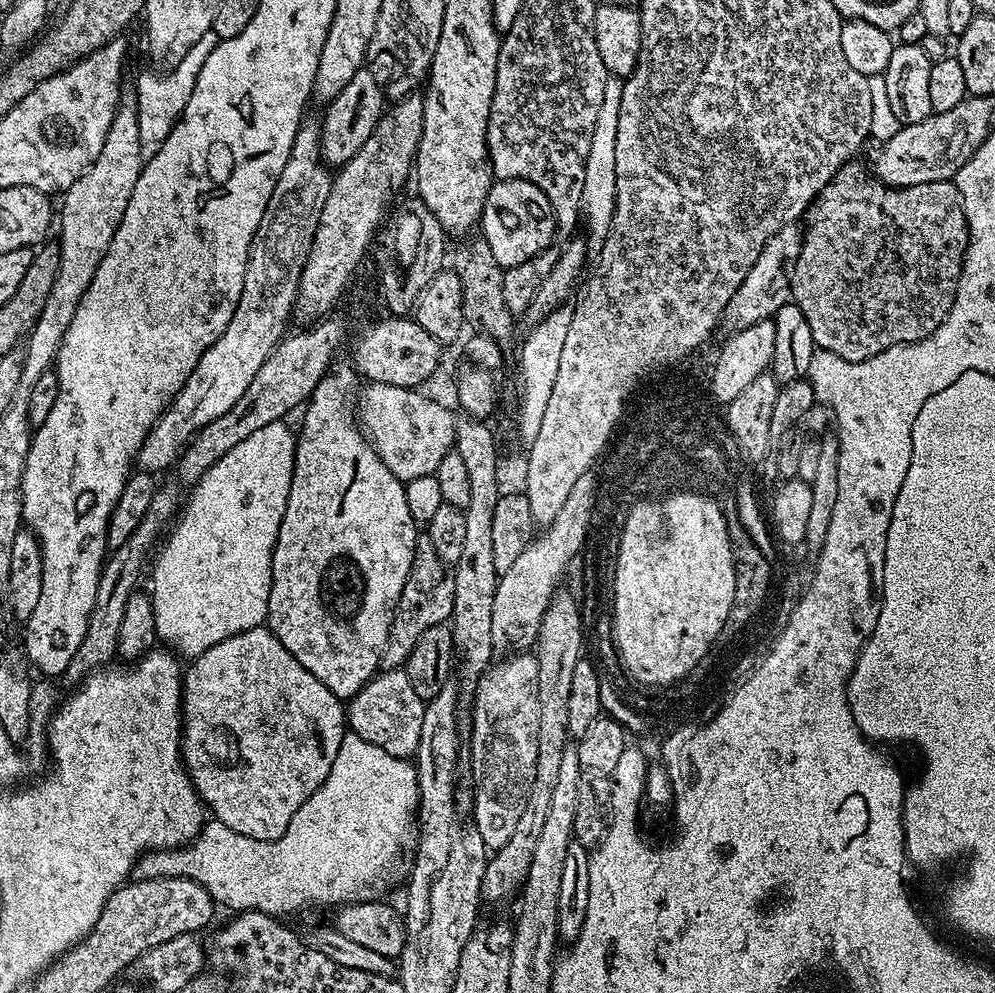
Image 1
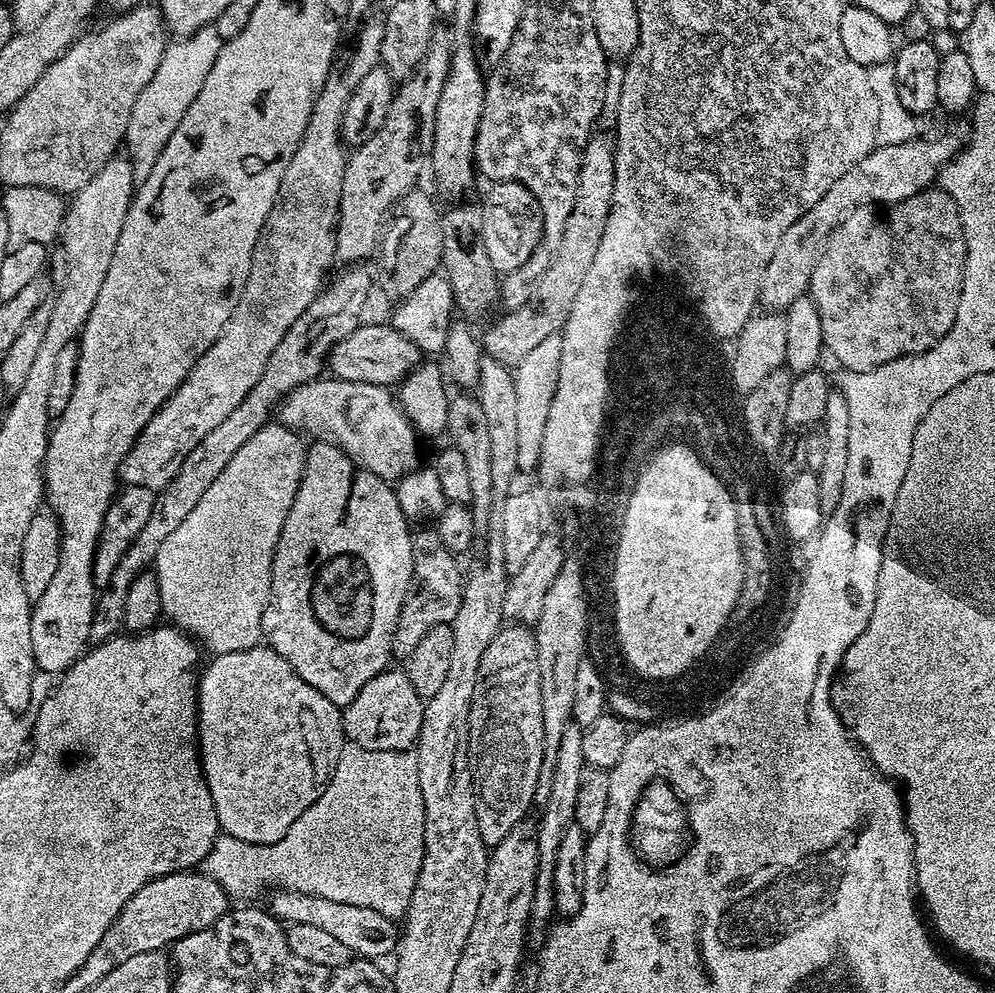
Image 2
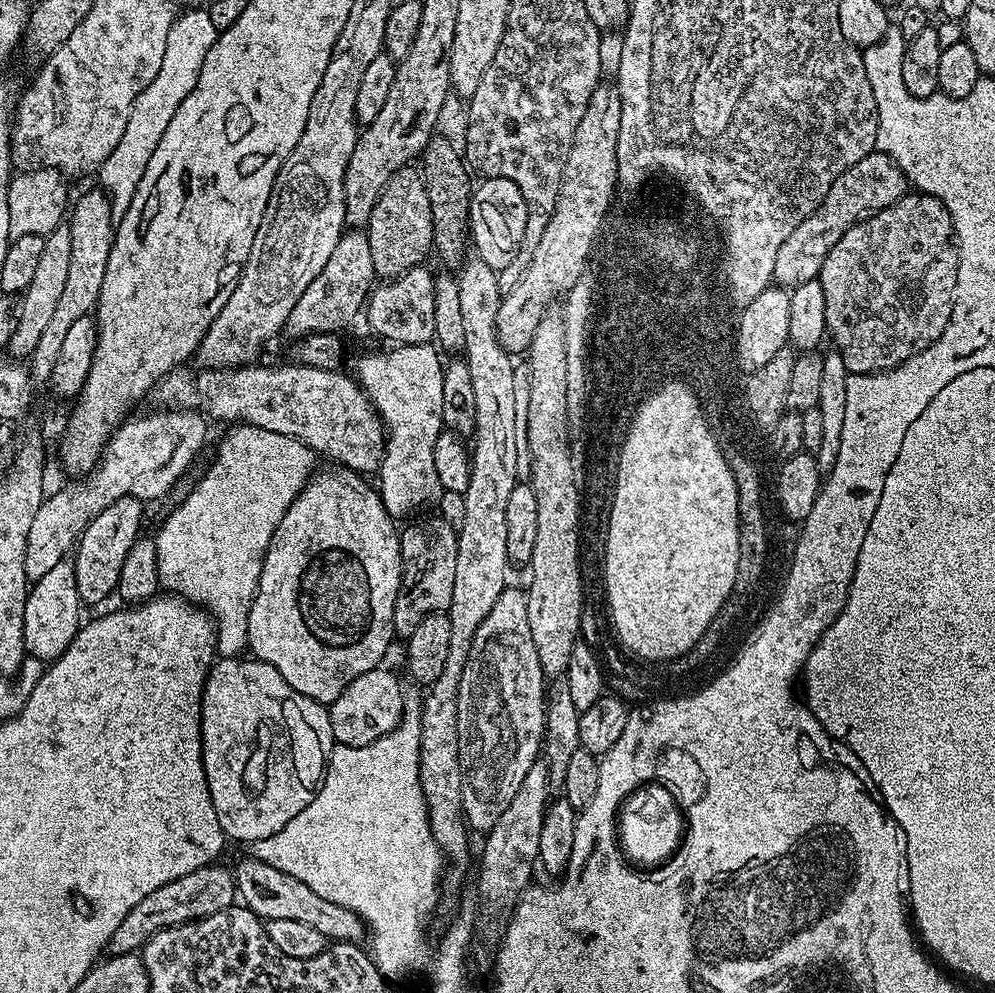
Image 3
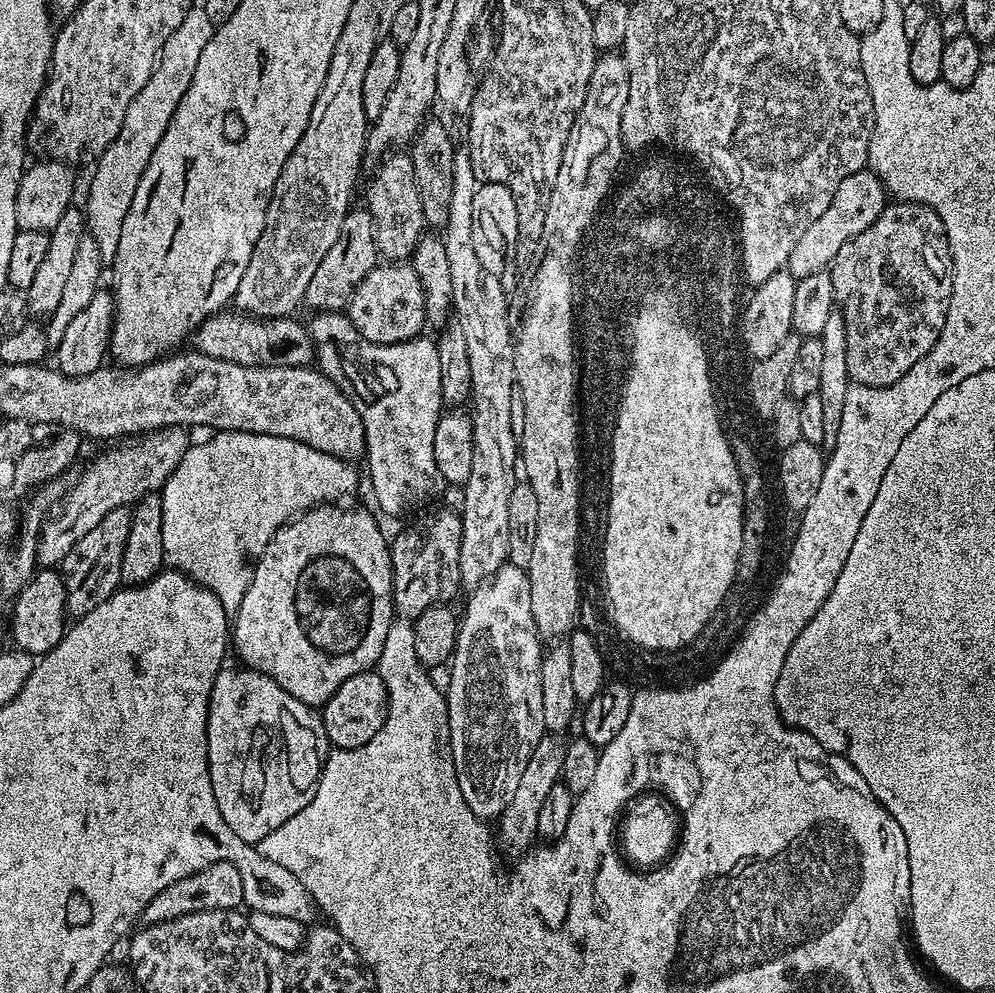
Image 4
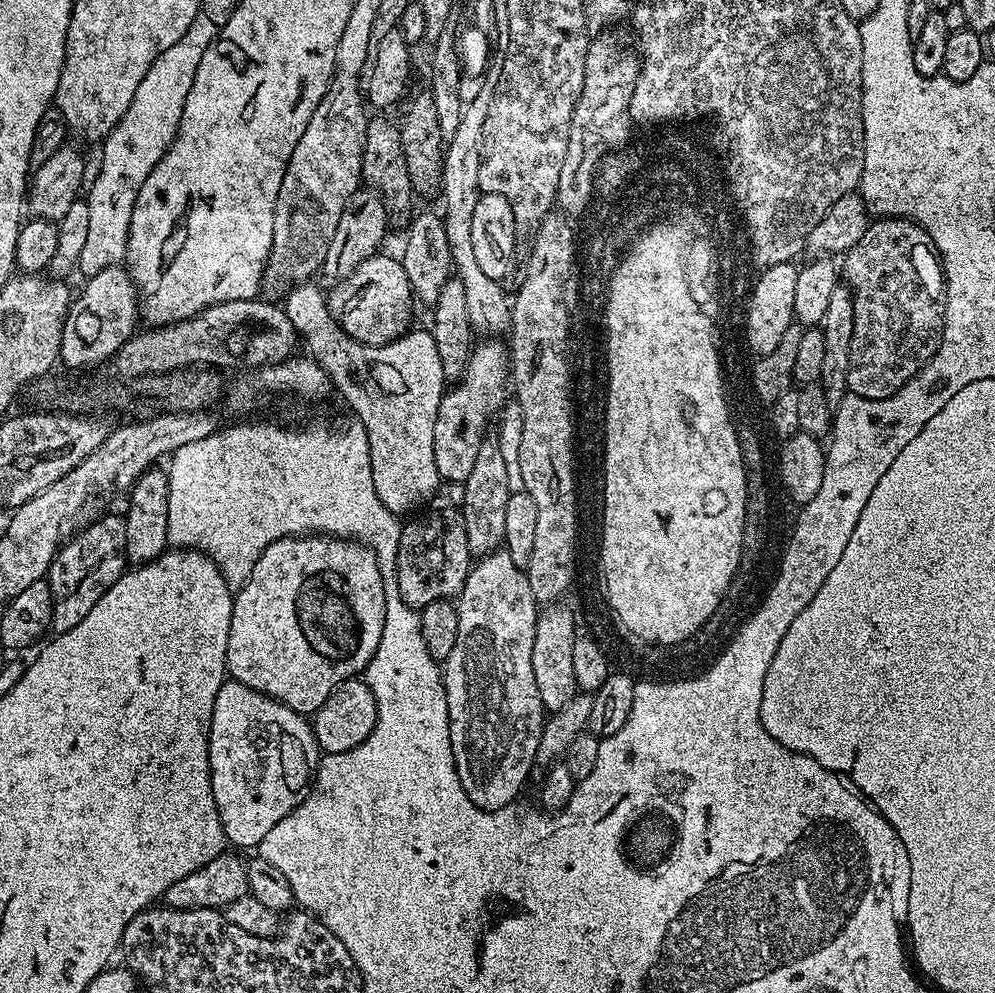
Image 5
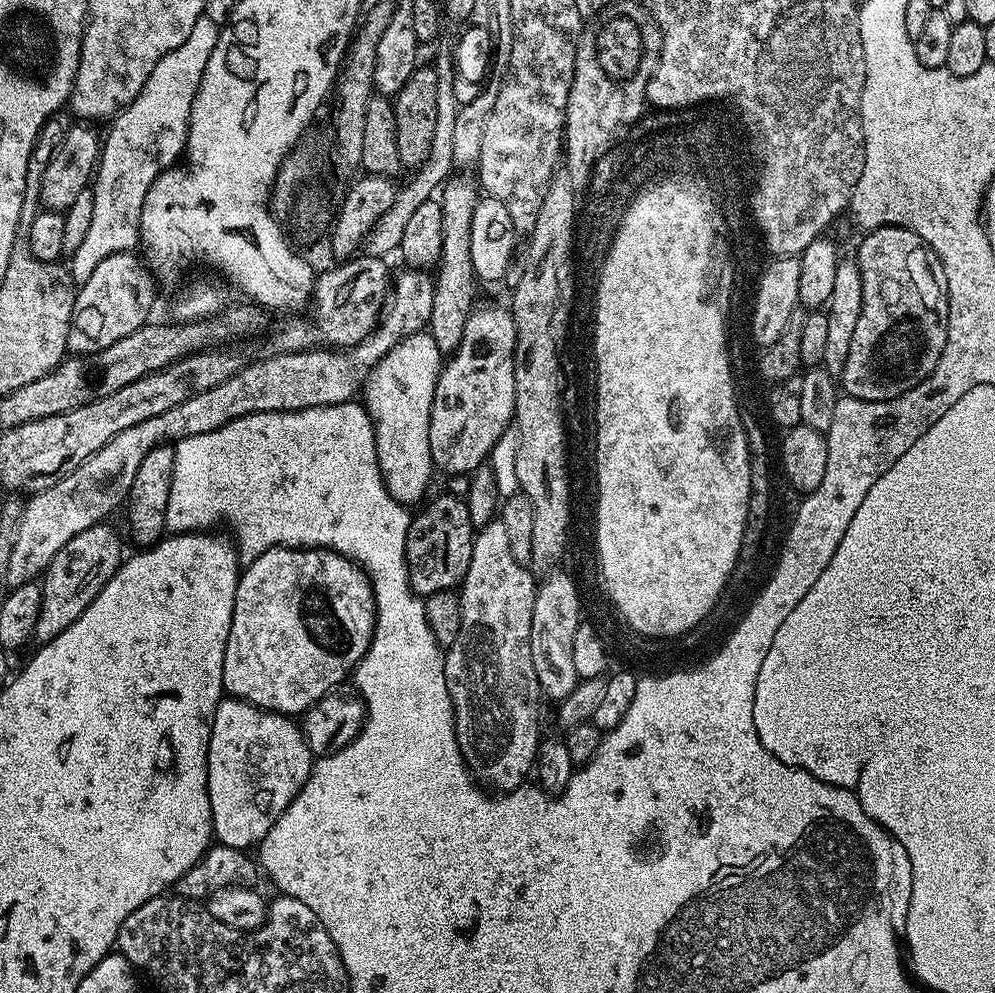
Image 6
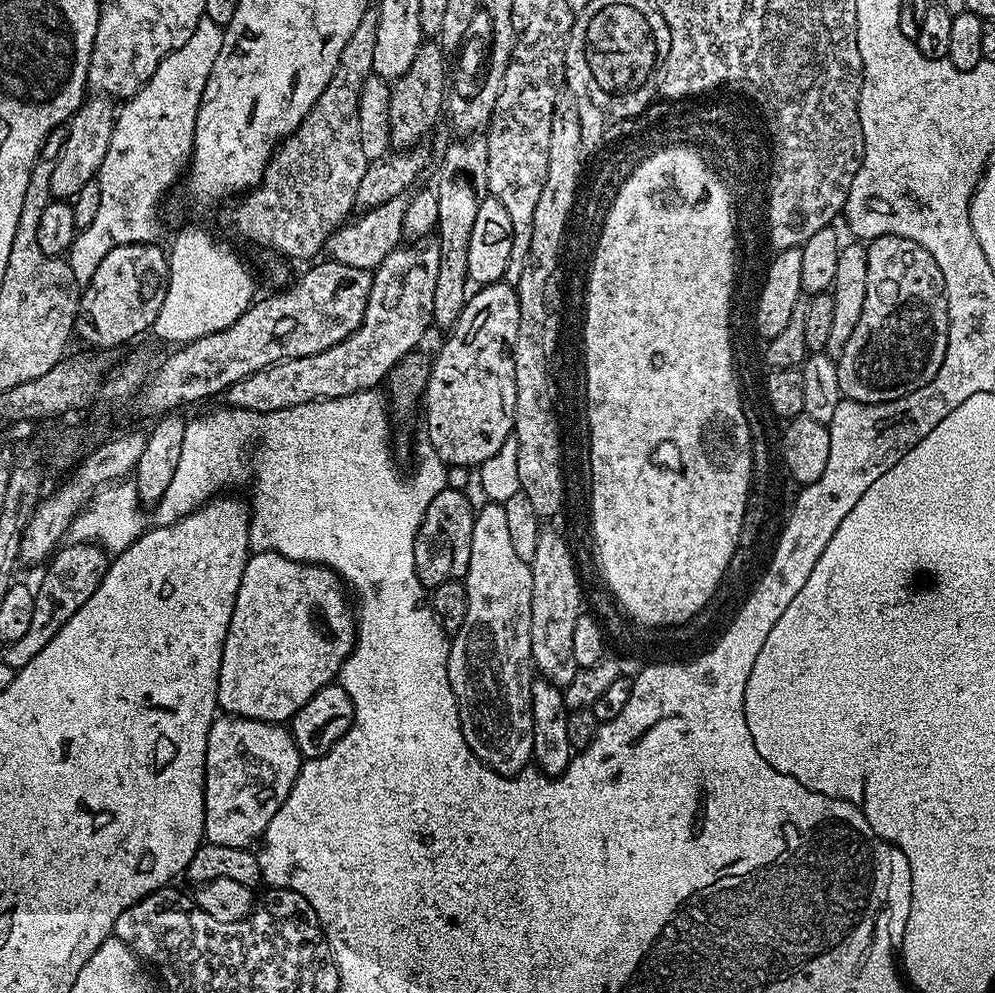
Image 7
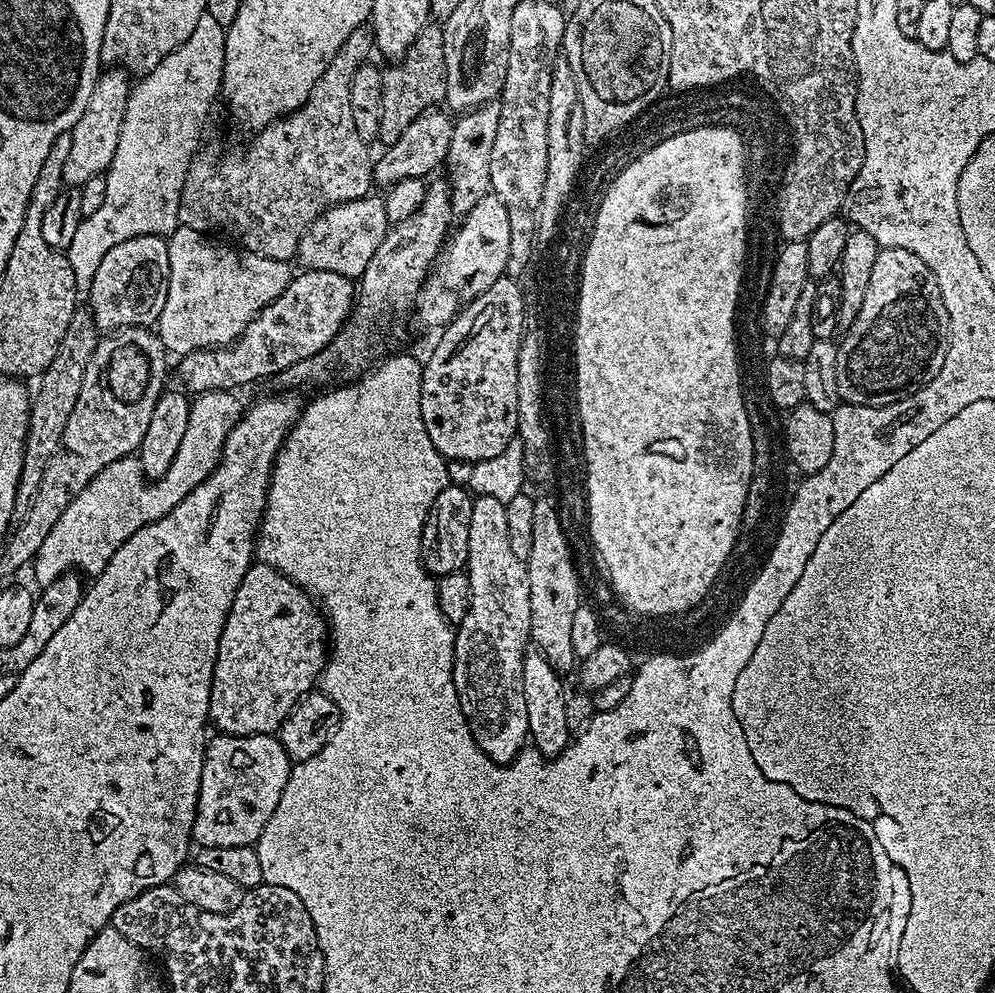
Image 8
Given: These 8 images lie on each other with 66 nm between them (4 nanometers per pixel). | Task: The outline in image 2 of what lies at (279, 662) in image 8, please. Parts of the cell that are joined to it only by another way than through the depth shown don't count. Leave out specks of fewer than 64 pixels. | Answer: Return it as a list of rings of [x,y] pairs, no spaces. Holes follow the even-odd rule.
[[[316,442],[307,449],[304,457],[304,471],[300,473],[300,485],[291,497],[288,511],[285,512],[278,534],[278,542],[272,550],[272,578],[268,586],[268,601],[264,603],[260,618],[260,630],[267,647],[273,648],[279,656],[296,672],[302,682],[308,682],[318,690],[318,694],[326,694],[330,702],[334,702],[339,709],[343,709],[358,694],[358,690],[370,678],[389,667],[388,655],[393,655],[392,637],[396,630],[396,619],[404,596],[408,592],[408,583],[412,573],[412,559],[410,558],[410,522],[402,514],[398,506],[395,487],[389,481],[370,473],[357,465],[356,461],[334,444]]]

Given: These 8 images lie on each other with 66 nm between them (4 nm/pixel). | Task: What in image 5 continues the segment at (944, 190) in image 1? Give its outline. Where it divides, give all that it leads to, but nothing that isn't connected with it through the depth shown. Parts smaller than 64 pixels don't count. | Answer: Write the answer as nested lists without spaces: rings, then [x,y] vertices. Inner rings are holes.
[[[876,218],[869,223],[866,234],[862,234],[862,238],[858,238],[856,245],[849,252],[843,253],[842,280],[852,291],[852,301],[854,302],[854,334],[850,338],[850,366],[848,367],[849,393],[870,401],[892,396],[899,388],[904,387],[904,383],[913,380],[932,361],[932,355],[938,350],[940,339],[944,333],[944,311],[948,297],[948,289],[944,283],[944,266],[940,262],[936,249],[932,247],[932,239],[921,225],[903,218]]]

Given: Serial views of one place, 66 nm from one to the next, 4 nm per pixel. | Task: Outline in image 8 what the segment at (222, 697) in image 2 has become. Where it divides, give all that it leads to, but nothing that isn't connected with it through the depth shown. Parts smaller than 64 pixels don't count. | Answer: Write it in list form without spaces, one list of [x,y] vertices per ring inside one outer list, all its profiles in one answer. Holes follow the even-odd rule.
[[[216,734],[207,741],[204,749],[204,765],[202,766],[202,782],[196,807],[196,821],[192,831],[193,841],[200,848],[214,846],[252,846],[259,840],[266,822],[270,822],[270,814],[278,806],[278,798],[282,798],[282,790],[286,790],[288,775],[292,772],[292,764],[286,750],[275,735],[266,736],[225,736]]]

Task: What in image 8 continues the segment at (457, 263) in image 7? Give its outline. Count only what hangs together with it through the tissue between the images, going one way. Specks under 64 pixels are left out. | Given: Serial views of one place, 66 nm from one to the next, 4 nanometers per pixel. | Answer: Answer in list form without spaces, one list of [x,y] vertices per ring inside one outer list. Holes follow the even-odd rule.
[[[499,99],[487,100],[469,112],[457,115],[450,134],[447,167],[452,167],[450,191],[453,217],[463,218],[478,206],[484,196],[492,192],[490,182],[490,153],[494,150],[494,137],[498,135],[498,118],[502,118]]]

